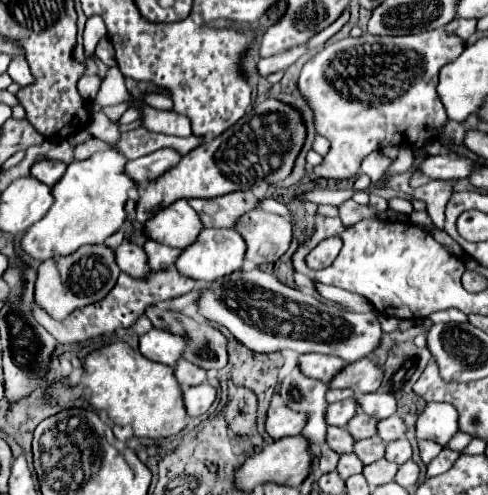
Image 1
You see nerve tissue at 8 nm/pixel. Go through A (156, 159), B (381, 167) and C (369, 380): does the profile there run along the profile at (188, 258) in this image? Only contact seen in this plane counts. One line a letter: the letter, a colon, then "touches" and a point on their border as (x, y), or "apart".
A: apart
B: apart
C: apart

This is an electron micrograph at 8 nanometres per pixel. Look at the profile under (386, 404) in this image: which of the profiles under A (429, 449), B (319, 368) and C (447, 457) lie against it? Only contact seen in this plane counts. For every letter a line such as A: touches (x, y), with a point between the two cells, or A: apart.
A: apart
B: apart
C: apart

